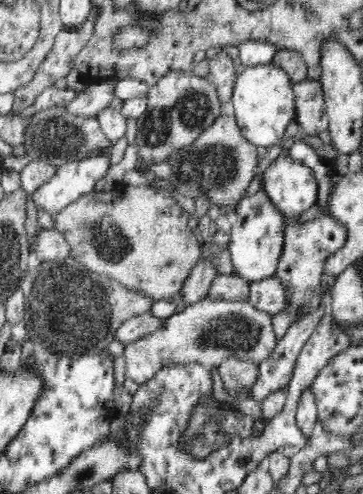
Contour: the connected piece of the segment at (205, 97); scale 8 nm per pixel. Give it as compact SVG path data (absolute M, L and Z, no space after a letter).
M192 67L165 73L145 95L147 106L137 117L141 166L150 160L161 160L171 151L191 144L204 126L220 115L217 89L209 77L202 77Z

